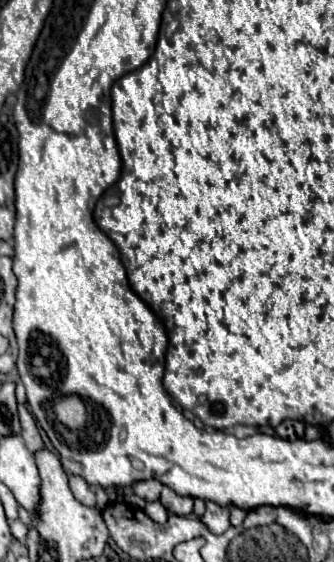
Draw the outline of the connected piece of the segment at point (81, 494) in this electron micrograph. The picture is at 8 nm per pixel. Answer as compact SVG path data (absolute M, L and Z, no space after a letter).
M68 475L68 483L70 483L70 489L74 493L74 497L86 505L86 507L96 507L96 495L94 495L94 489L92 485L86 483L84 477L80 475Z

